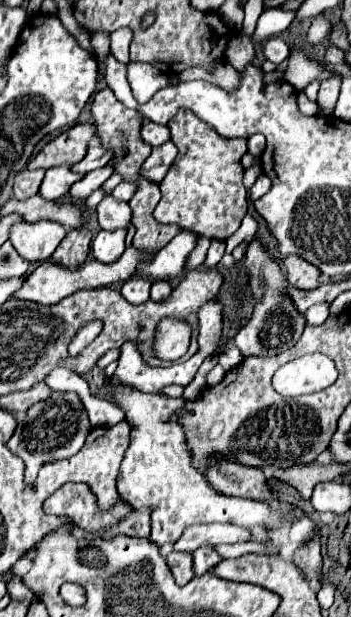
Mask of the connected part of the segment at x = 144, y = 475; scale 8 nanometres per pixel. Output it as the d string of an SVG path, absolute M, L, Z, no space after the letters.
M107 380L105 390L107 390L107 394L111 394L115 398L115 404L125 410L127 422L135 424L135 428L131 432L131 444L129 444L125 458L121 462L121 468L119 468L117 492L133 508L141 508L141 506L155 508L151 514L151 536L149 538L157 546L163 546L165 542L175 544L179 540L179 536L183 534L183 530L191 524L229 522L229 524L235 524L235 526L241 526L247 530L253 530L253 528L277 530L283 524L289 524L293 514L299 516L299 512L295 512L295 508L291 504L287 504L287 512L283 514L279 502L257 502L257 500L247 500L247 498L229 498L229 496L217 494L211 488L211 484L205 480L205 476L197 468L193 468L193 464L191 464L191 454L187 452L187 444L183 444L183 428L179 428L179 424L175 424L175 420L171 420L171 416L175 416L175 412L179 412L179 408L183 408L183 404L185 404L183 398L167 398L161 394L143 394L143 392L135 392L135 388L115 388L115 386L111 386L111 380Z

